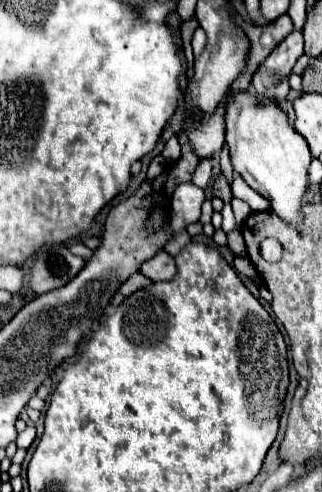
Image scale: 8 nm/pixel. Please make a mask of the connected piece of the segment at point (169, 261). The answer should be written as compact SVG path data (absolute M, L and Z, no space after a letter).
M160 251L156 257L142 263L140 273L152 281L170 281L176 275L176 261L166 251Z

